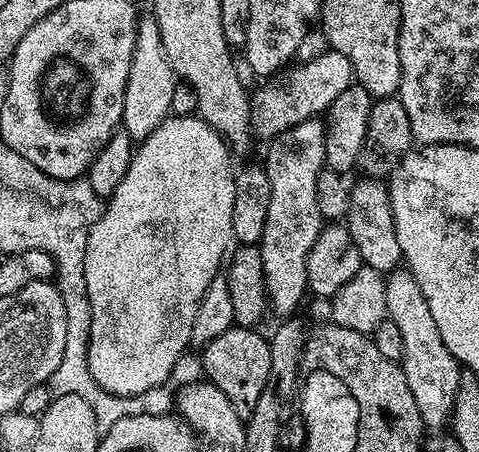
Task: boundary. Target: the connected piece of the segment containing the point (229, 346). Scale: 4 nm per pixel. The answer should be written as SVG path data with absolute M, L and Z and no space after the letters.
M232 326L231 329L221 332L212 342L202 347L201 359L203 374L206 381L212 382L225 396L229 396L229 404L237 408L237 412L248 419L257 407L257 400L265 389L266 381L270 378L270 341L259 335L260 331L245 326Z

